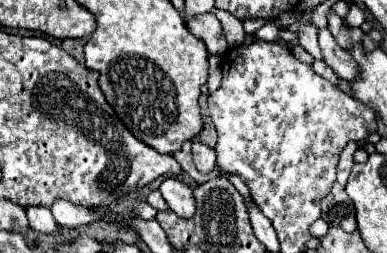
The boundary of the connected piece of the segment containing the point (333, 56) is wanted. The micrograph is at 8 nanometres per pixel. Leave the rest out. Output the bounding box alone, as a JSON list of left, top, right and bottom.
[318,27,358,81]

